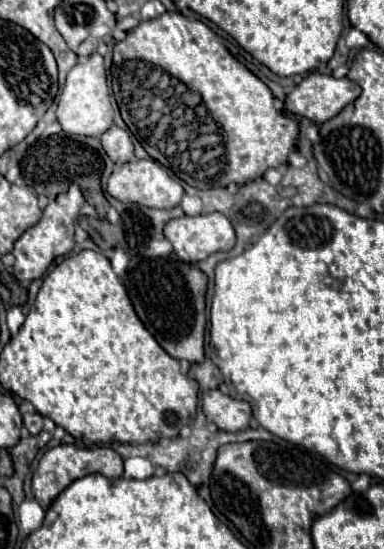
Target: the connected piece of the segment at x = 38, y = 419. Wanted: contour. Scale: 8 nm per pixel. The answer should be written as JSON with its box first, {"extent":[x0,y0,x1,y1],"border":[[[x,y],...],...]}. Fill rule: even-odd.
{"extent":[23,412,43,434],"border":[[[37,412],[33,414],[23,414],[23,424],[29,430],[29,434],[39,434],[43,430],[43,416],[39,416]]]}

